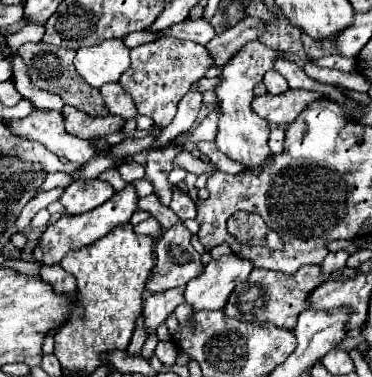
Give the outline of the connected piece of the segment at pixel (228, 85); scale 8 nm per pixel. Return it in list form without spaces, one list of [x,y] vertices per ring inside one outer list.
[[[245,44],[223,68],[221,78],[223,82],[215,88],[217,92],[217,100],[221,104],[221,120],[219,120],[219,132],[215,138],[217,150],[221,150],[223,154],[227,154],[229,158],[237,160],[239,164],[245,166],[245,170],[257,170],[267,166],[273,156],[271,150],[267,146],[269,140],[269,124],[259,118],[257,114],[253,114],[251,110],[251,100],[253,100],[253,86],[259,84],[263,80],[263,74],[273,66],[273,58],[275,58],[275,50],[267,48],[265,44]]]

